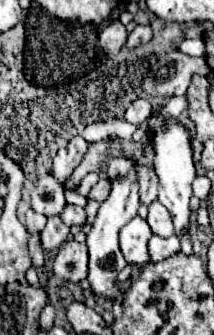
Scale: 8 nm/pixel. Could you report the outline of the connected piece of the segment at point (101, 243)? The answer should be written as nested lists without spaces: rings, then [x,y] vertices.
[[[128,175],[126,179],[116,179],[112,181],[112,191],[108,199],[100,205],[98,217],[94,221],[92,231],[88,233],[86,245],[90,253],[88,261],[88,281],[90,281],[90,291],[98,297],[104,299],[118,299],[122,295],[120,283],[118,283],[118,271],[126,267],[126,259],[122,257],[122,251],[118,247],[118,231],[136,217],[138,213],[138,187],[136,187],[136,175]]]

